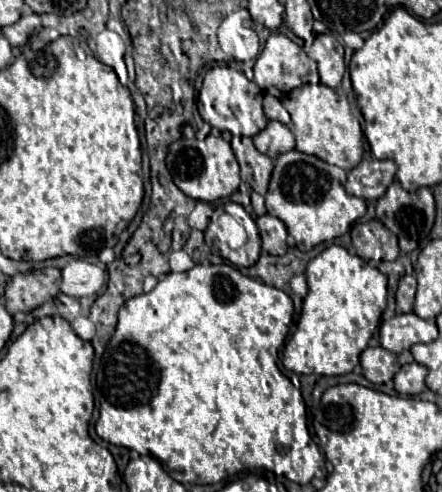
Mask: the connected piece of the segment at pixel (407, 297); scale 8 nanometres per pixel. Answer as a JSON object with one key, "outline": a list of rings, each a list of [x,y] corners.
{"outline":[[[405,275],[399,281],[399,289],[397,289],[397,313],[411,313],[413,311],[416,291],[416,278],[413,275]]]}

